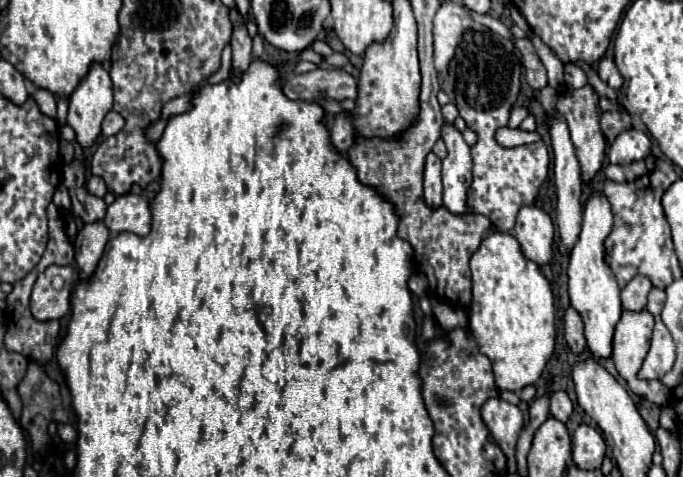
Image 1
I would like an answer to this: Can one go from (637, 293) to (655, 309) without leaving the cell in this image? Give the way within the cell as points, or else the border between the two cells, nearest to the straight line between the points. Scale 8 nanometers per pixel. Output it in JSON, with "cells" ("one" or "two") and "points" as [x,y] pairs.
{"cells":"two","points":[[646,309],[648,304],[648,295],[649,292],[652,290],[652,287]]}

